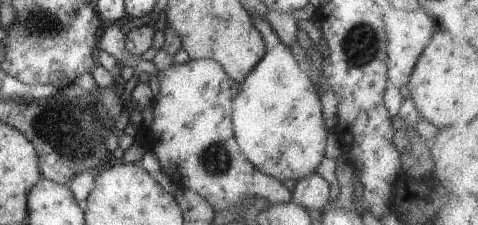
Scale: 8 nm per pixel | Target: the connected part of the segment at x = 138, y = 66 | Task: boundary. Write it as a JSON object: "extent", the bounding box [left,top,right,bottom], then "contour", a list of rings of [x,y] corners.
{"extent":[98,23,160,79],"contour":[[[121,23],[106,24],[98,37],[98,49],[113,55],[119,64],[133,67],[135,73],[146,71],[159,79],[160,70],[152,61],[146,62],[141,56],[131,55],[126,48],[125,38],[121,32]]]}

